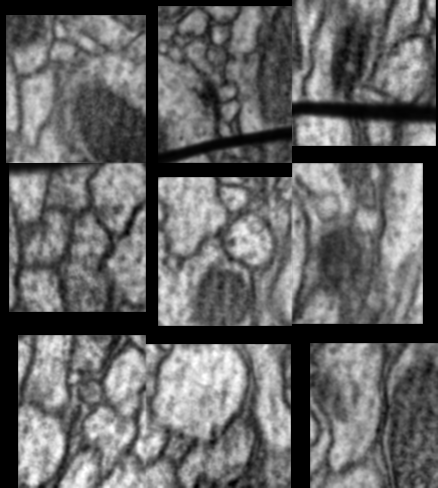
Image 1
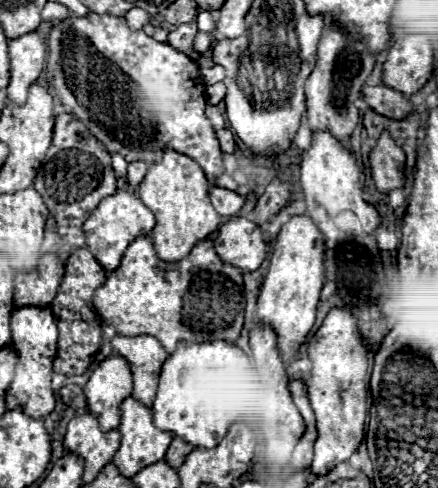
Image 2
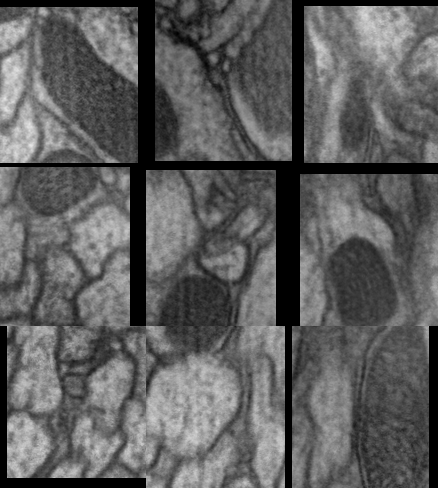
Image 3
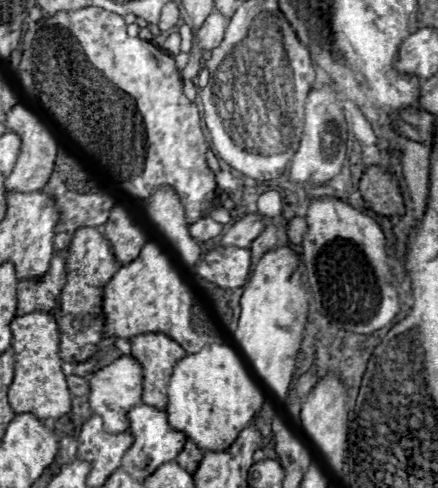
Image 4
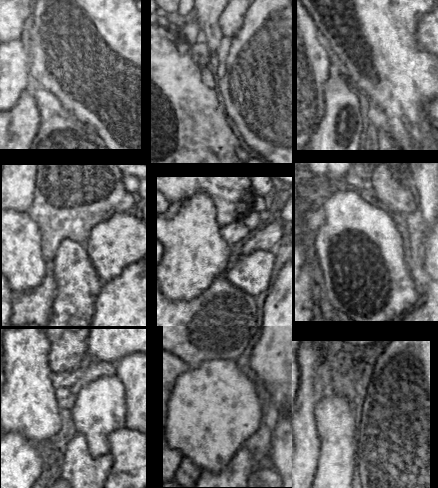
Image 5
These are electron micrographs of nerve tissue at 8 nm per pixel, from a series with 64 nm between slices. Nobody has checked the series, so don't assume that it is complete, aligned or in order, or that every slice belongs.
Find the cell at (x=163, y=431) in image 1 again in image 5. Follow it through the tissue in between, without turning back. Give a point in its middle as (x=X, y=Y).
(x=135, y=466)

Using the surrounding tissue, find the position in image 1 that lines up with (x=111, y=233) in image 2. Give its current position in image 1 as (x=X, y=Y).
(x=117, y=197)

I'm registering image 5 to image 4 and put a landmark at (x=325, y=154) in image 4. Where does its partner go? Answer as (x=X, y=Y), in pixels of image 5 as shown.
(x=341, y=132)

